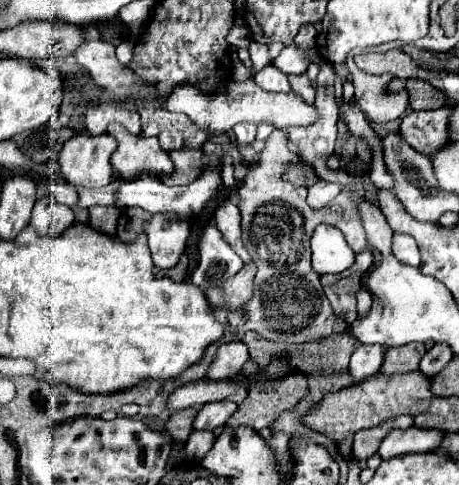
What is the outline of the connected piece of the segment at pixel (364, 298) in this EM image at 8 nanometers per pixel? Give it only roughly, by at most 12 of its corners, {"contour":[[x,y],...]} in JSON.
{"contour":[[360,289],[358,317],[364,317],[372,305],[372,297],[366,289]]}

